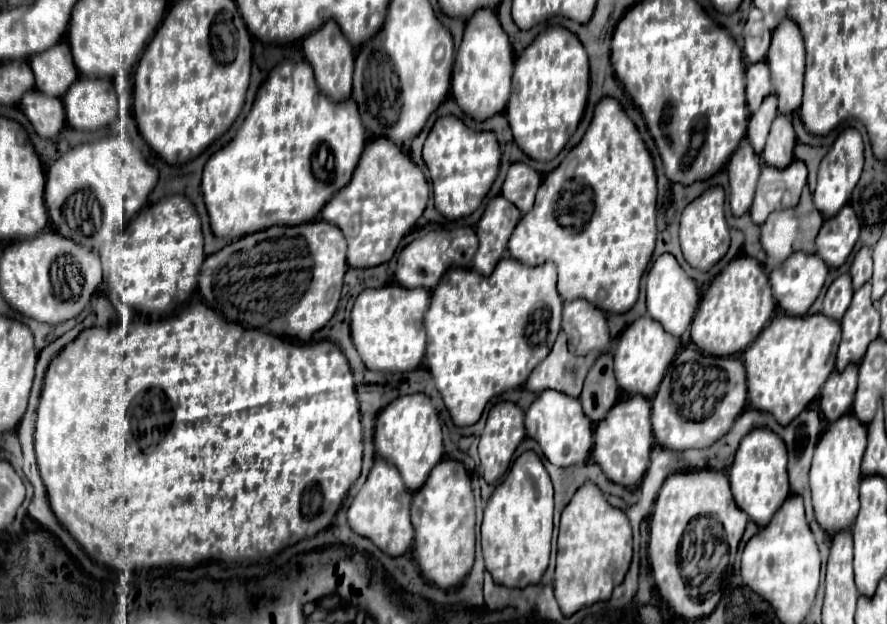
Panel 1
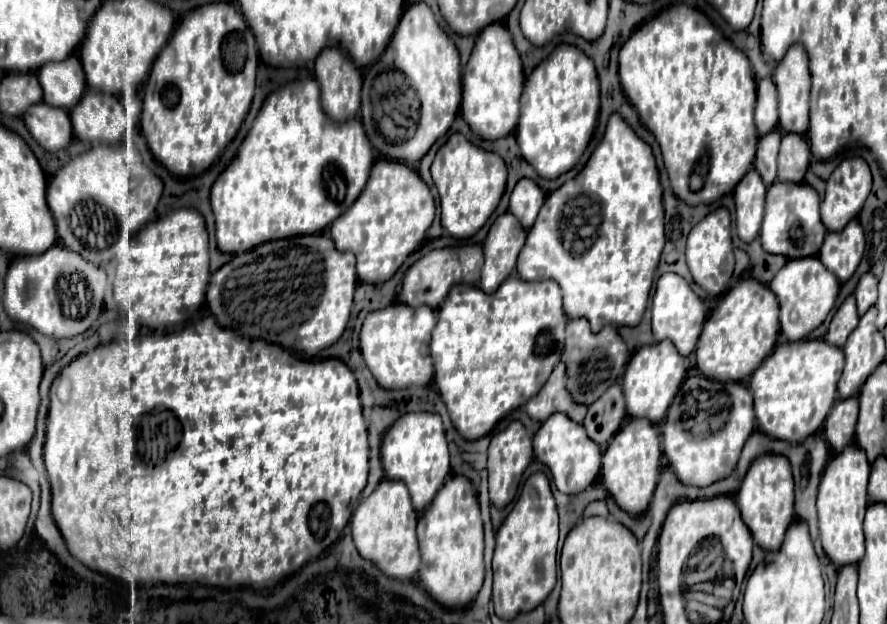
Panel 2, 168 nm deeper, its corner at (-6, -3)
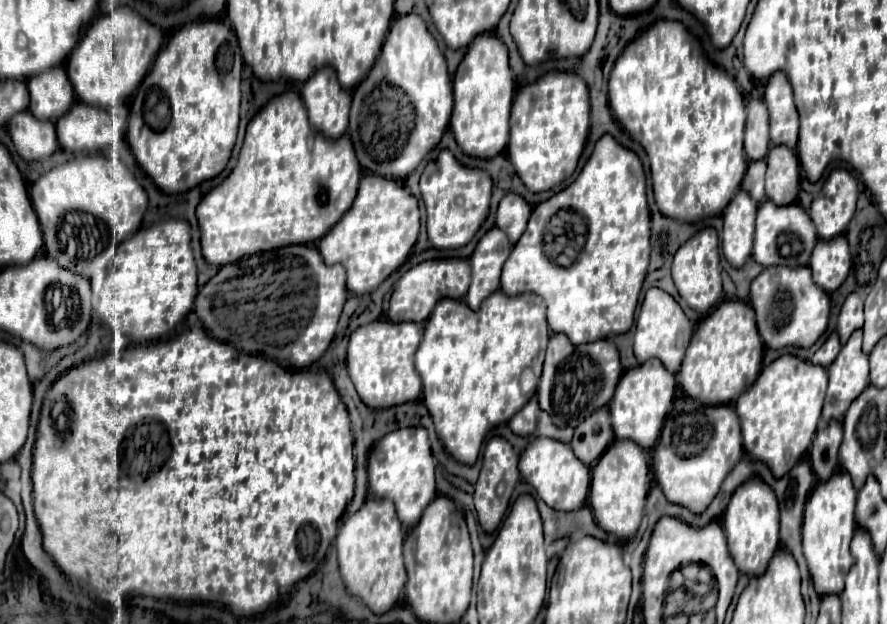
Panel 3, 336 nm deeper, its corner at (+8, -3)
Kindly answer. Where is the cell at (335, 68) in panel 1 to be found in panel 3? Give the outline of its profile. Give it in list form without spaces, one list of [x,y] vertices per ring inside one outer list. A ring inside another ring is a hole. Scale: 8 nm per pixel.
[[[330,66],[316,70],[304,82],[302,100],[314,130],[326,138],[340,138],[346,132],[352,96],[338,84]]]

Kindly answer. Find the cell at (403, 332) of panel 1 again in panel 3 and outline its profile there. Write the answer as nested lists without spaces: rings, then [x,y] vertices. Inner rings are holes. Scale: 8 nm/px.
[[[376,320],[358,328],[350,336],[348,344],[348,374],[356,386],[362,402],[372,410],[392,408],[420,398],[422,382],[414,368],[414,354],[422,340],[420,326],[416,322],[392,324],[388,320]]]

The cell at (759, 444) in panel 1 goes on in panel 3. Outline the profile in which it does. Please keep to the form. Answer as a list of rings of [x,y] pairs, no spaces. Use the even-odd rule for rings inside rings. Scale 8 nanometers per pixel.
[[[750,478],[744,482],[732,496],[726,514],[722,518],[722,528],[728,540],[728,550],[738,566],[738,570],[746,576],[762,576],[770,558],[778,550],[778,500],[770,486],[766,486],[760,478]]]

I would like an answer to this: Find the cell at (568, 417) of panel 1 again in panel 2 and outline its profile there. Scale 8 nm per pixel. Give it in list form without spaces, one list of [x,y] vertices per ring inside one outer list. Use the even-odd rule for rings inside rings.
[[[552,414],[548,420],[542,422],[538,432],[534,434],[534,454],[540,462],[544,462],[554,478],[554,484],[564,494],[578,494],[588,488],[600,472],[600,446],[584,434],[584,426],[572,422],[566,414]]]

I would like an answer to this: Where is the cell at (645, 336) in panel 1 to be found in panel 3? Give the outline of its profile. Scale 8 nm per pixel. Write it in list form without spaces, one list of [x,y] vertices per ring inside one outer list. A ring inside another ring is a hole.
[[[652,358],[638,368],[626,370],[616,386],[616,394],[610,402],[610,416],[614,426],[614,436],[618,440],[632,440],[642,450],[652,450],[654,442],[658,442],[658,430],[662,430],[662,422],[670,412],[670,402],[676,392],[676,376],[668,372],[662,362]]]

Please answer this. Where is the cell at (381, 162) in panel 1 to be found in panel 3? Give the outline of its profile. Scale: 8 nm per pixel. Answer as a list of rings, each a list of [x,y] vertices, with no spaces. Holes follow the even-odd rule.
[[[364,176],[354,206],[320,240],[318,250],[328,266],[342,264],[348,274],[348,290],[356,296],[374,292],[408,258],[420,232],[418,200],[394,180]]]

